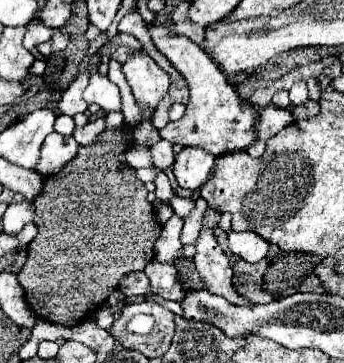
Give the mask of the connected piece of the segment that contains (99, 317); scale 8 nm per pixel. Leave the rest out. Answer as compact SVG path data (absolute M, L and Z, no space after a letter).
M109 308L99 309L96 315L96 324L105 330L109 330L114 322L114 315Z

